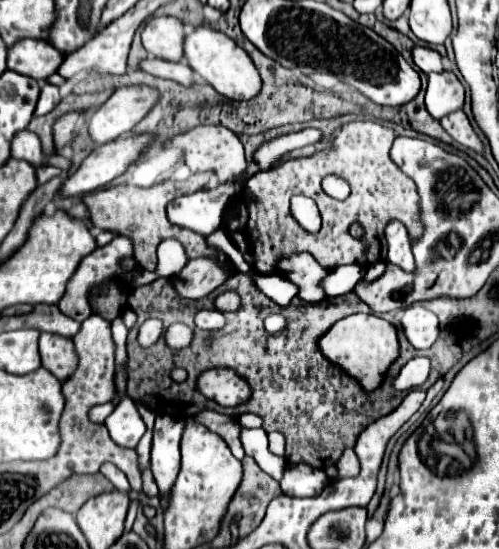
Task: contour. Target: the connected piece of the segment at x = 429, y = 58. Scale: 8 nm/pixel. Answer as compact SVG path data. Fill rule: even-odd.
M414 47L412 51L414 63L424 71L424 73L442 73L444 71L444 63L442 63L442 55L434 49L428 47Z

